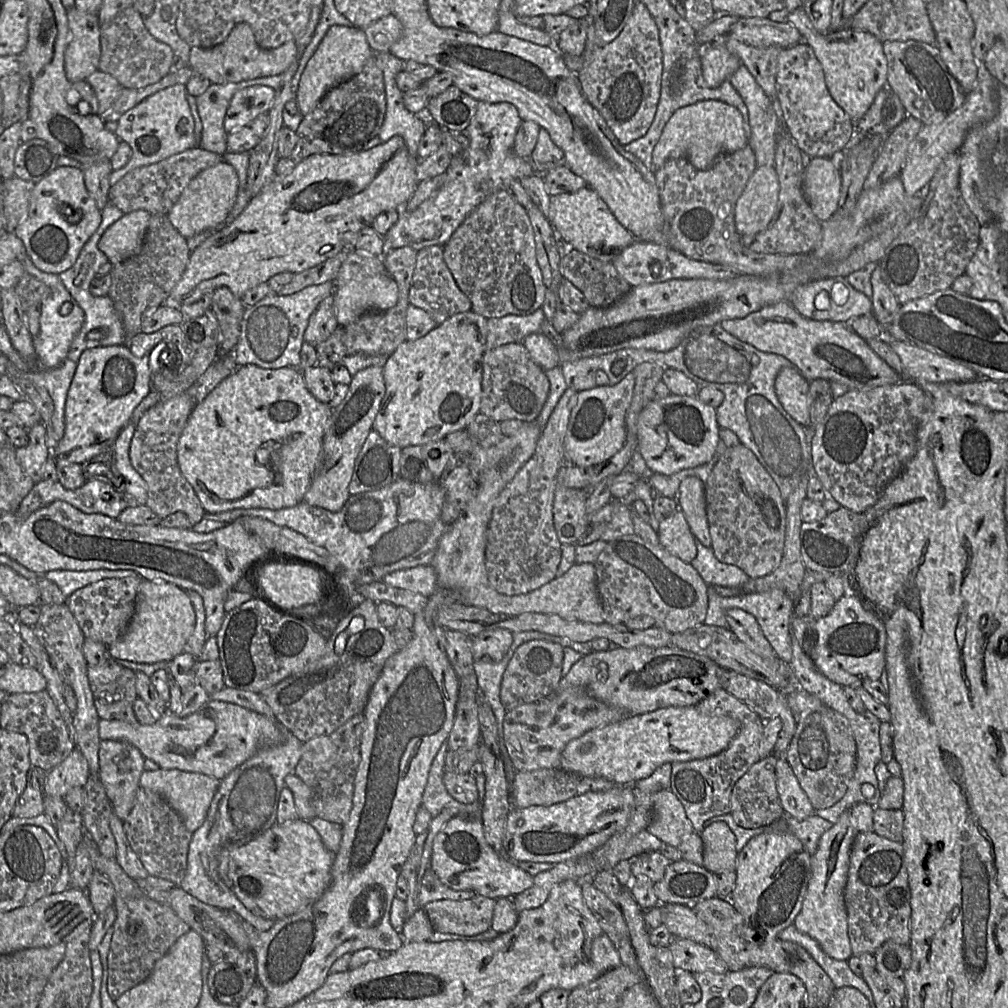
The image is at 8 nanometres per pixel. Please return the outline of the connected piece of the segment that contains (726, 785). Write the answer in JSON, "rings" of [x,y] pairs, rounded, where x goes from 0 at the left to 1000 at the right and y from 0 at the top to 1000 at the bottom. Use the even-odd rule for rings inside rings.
{"rings":[[[717,683],[710,684],[691,697],[689,701],[696,708],[723,710],[732,717],[731,728],[715,747],[698,753],[666,758],[664,783],[677,797],[688,824],[694,827],[702,813],[724,808],[724,791],[728,779],[754,753],[753,742],[758,715],[740,697]]]}

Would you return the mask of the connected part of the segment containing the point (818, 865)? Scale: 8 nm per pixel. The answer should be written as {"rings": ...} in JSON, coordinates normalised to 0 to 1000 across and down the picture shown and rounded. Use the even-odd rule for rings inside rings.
{"rings":[[[842,805],[814,830],[810,846],[805,850],[806,866],[794,906],[788,913],[792,924],[809,932],[815,942],[829,952],[840,953],[845,947],[841,929],[837,883],[840,876],[843,845],[852,825],[845,818]]]}

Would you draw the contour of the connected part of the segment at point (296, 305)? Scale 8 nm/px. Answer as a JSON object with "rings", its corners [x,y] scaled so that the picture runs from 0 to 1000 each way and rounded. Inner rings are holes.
{"rings":[[[330,280],[309,283],[289,293],[265,293],[250,304],[243,305],[238,319],[236,339],[229,351],[236,364],[252,362],[262,366],[282,364],[295,366],[302,330],[307,315],[319,298],[330,294]]]}

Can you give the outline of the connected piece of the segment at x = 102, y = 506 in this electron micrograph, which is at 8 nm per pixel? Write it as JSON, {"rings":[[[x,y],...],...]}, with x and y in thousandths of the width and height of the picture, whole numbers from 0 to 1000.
{"rings":[[[128,419],[118,429],[112,440],[111,456],[113,464],[122,474],[118,484],[98,476],[86,476],[82,482],[75,486],[67,486],[61,479],[41,476],[35,480],[35,488],[38,490],[42,502],[54,497],[63,497],[84,510],[102,510],[116,515],[118,510],[129,503],[142,502],[146,497],[146,480],[141,472],[133,465],[128,454],[130,436],[134,428],[134,421]]]}

